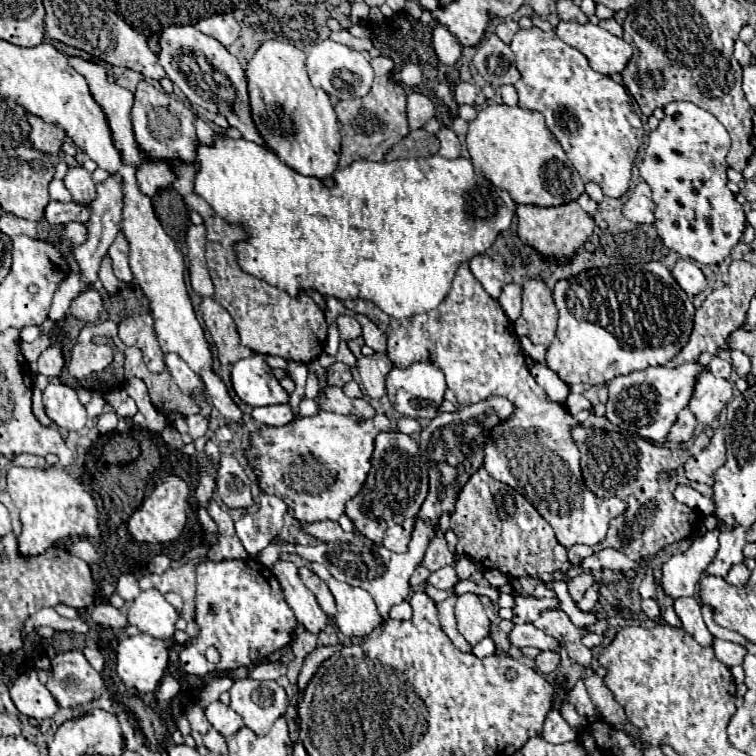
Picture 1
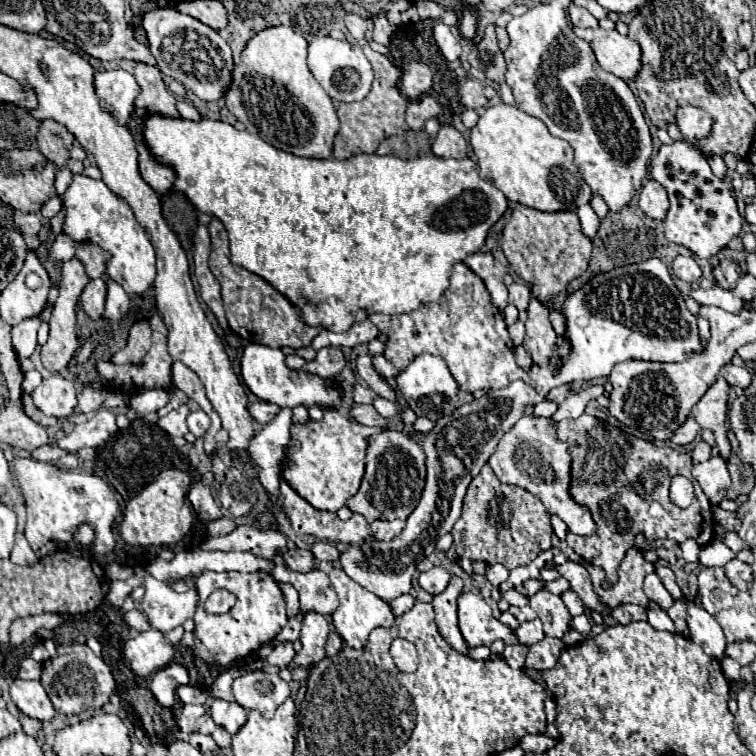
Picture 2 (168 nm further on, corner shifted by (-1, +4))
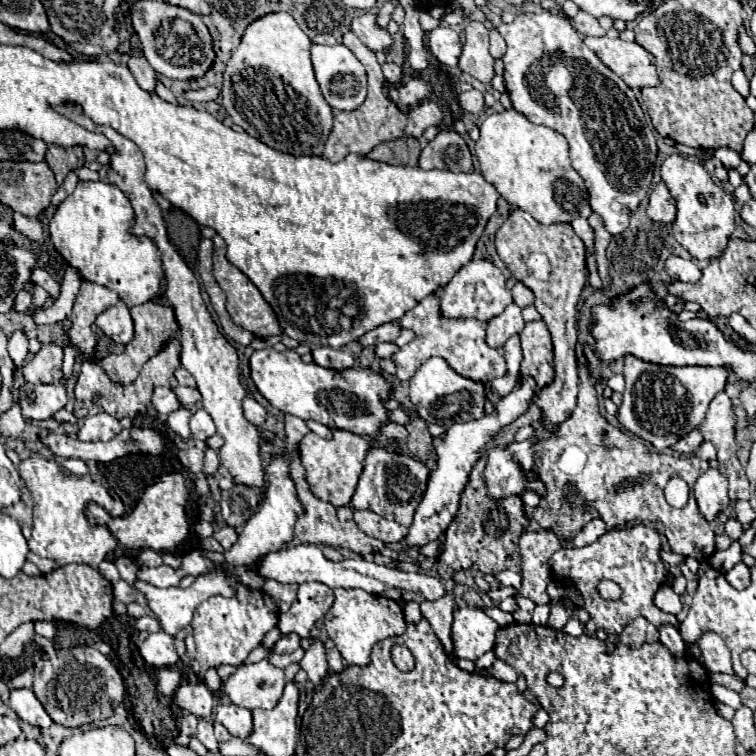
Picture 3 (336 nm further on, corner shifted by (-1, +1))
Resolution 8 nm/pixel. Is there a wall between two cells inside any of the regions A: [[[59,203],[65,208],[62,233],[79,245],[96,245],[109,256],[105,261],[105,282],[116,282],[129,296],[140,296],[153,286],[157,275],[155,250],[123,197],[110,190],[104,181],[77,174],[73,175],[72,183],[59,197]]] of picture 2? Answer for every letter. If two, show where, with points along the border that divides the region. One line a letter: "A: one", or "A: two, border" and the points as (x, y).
A: one

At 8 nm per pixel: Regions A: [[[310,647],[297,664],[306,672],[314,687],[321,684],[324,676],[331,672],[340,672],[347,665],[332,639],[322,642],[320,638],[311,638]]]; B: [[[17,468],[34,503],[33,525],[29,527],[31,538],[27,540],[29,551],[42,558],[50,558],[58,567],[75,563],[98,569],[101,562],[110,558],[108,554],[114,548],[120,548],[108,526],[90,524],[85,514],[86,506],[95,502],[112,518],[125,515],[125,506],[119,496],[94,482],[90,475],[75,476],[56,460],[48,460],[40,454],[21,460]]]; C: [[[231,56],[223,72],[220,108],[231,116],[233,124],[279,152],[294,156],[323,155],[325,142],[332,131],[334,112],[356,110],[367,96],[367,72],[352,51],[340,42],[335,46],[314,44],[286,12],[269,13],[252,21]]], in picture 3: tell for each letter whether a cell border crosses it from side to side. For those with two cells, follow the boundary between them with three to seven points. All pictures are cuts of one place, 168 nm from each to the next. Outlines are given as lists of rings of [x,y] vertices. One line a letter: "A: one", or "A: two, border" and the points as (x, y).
A: two, border (324, 642), (323, 645), (329, 670)
B: one
C: two, border (313, 43), (310, 47), (310, 63), (319, 90), (333, 112)

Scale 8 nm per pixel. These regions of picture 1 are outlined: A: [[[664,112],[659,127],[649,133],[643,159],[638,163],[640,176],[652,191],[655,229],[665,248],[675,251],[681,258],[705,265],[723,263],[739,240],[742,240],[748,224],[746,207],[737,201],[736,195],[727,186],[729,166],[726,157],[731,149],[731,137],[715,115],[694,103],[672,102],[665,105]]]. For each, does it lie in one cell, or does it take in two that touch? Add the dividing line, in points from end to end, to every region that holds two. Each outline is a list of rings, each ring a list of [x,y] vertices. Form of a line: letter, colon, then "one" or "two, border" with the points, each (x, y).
A: one

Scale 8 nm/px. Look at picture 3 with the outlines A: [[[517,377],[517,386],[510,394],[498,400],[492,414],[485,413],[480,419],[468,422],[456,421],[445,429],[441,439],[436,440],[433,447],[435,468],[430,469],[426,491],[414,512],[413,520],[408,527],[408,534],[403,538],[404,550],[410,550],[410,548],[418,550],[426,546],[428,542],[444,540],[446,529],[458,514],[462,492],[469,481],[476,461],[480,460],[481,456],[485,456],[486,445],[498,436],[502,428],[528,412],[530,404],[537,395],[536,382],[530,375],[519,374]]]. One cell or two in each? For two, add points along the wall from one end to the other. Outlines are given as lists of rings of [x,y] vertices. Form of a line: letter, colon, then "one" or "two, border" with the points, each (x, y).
A: one

